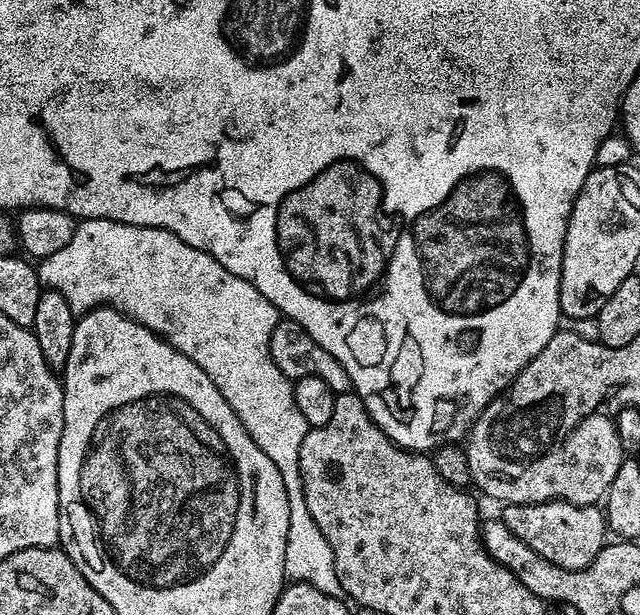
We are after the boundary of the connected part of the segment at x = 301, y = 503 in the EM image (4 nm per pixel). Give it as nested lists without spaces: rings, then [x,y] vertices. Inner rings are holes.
[[[105,218],[77,221],[74,236],[70,236],[68,243],[54,252],[54,256],[39,259],[38,273],[41,287],[62,292],[66,304],[70,304],[76,315],[89,314],[99,305],[121,310],[128,318],[166,339],[175,350],[182,352],[182,356],[190,356],[190,360],[194,360],[194,364],[198,364],[198,368],[202,368],[202,372],[214,380],[214,388],[218,388],[226,404],[234,408],[234,416],[242,420],[242,428],[250,432],[250,440],[254,440],[254,444],[258,444],[258,448],[262,448],[262,452],[274,460],[274,468],[278,468],[278,476],[282,476],[282,484],[286,486],[286,500],[290,504],[290,532],[284,561],[285,579],[289,583],[310,584],[318,588],[318,592],[326,592],[326,596],[343,599],[345,592],[342,584],[338,584],[334,552],[328,549],[326,536],[322,536],[318,524],[314,524],[314,516],[310,516],[310,508],[306,506],[300,449],[310,427],[302,412],[298,412],[298,404],[294,404],[293,379],[287,378],[270,356],[270,336],[282,320],[274,304],[270,304],[270,300],[266,300],[266,296],[262,296],[254,284],[222,268],[214,256],[198,248],[190,248],[190,244],[178,240],[174,232],[122,224]]]

